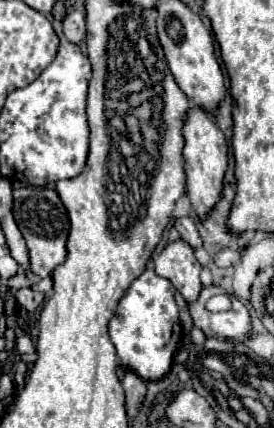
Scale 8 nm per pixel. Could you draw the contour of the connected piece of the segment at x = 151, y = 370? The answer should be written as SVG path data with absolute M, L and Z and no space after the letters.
M148 267L140 277L136 277L120 299L120 305L110 321L110 339L118 351L118 357L124 367L132 369L138 377L146 381L162 379L172 367L174 353L182 343L182 327L178 319L178 307L174 301L174 285L156 275Z

